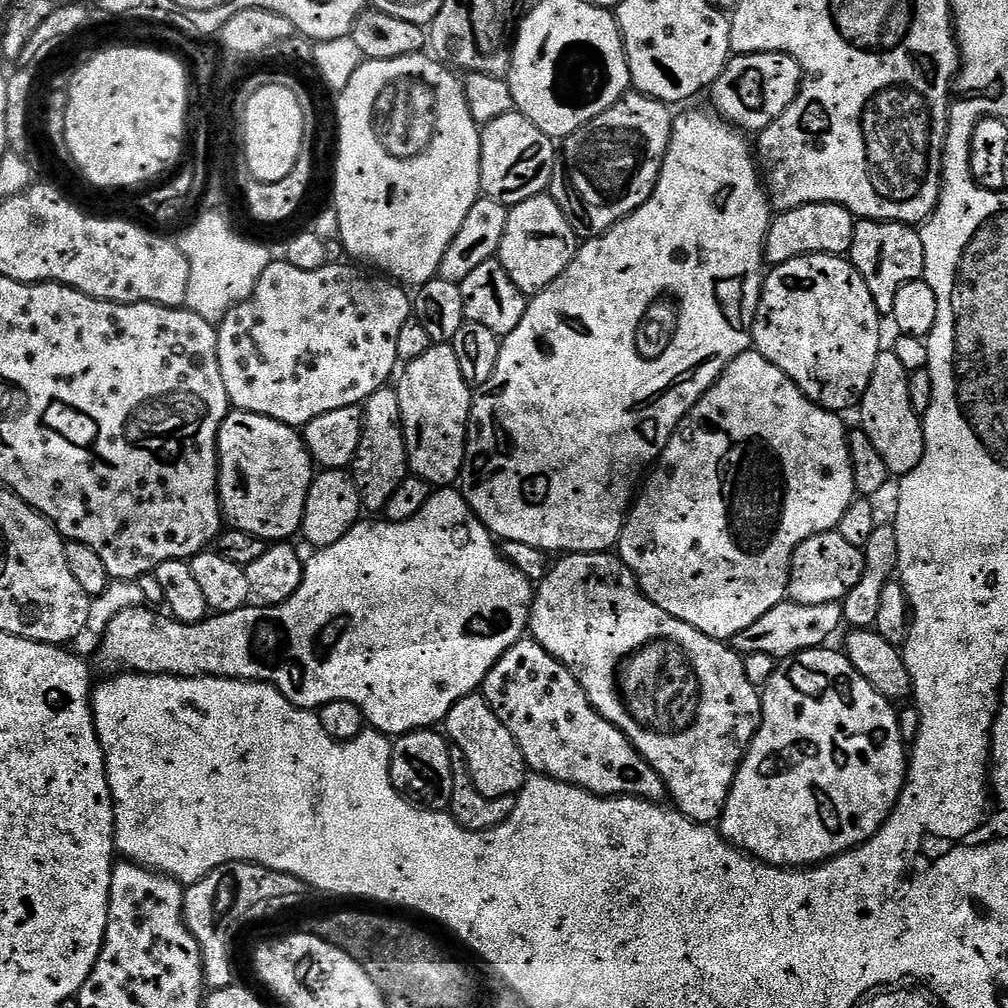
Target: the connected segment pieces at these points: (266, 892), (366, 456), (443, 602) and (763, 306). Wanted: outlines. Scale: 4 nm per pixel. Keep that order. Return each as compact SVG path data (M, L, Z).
M241 860L218 866L198 883L187 885L184 888L184 920L200 947L205 985L215 990L237 983L238 976L232 969L232 936L255 920L298 907L304 900L304 892L306 886L298 878Z
M385 386L377 390L364 401L364 429L360 445L350 465L350 475L356 482L360 495L360 506L365 513L383 513L390 502L390 494L402 486L402 482L410 475L408 451L404 441L402 426L402 410L398 406L398 394L395 387Z
M444 486L433 491L432 496L406 522L383 522L371 524L368 518L361 519L356 527L350 529L338 542L330 546L313 551L312 557L307 557L304 565L302 586L290 599L281 604L271 606L245 606L233 612L222 612L209 615L196 624L181 624L175 618L167 615L159 616L159 611L148 606L128 609L109 624L107 632L102 637L104 648L108 651L108 660L117 664L117 669L154 676L221 676L227 680L255 680L261 684L275 684L276 689L290 701L295 708L305 710L319 710L325 704L341 700L354 702L358 710L362 710L365 721L375 731L383 732L389 738L399 738L408 732L419 732L439 725L448 717L448 711L459 700L473 695L483 685L488 672L497 664L519 640L525 639L529 631L528 617L532 610L534 595L533 581L518 571L515 566L504 559L497 541L488 527L480 521L472 507L464 501L463 491L452 486Z
M795 256L790 262L775 265L765 275L764 285L760 291L758 310L752 323L752 343L755 351L760 352L770 362L774 362L774 366L778 366L778 370L785 372L812 399L813 404L819 404L829 412L844 414L847 408L855 409L859 405L860 399L863 398L870 386L870 374L874 374L874 362L878 362L878 354L882 350L880 323L882 323L880 311L876 308L874 298L862 278L862 274L858 274L851 259L843 256Z

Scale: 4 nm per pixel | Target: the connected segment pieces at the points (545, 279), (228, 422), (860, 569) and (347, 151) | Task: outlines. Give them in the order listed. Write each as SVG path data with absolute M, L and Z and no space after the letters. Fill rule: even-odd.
M543 194L508 208L506 234L502 234L498 259L506 274L510 274L514 286L531 298L556 283L576 257L577 247L578 237L566 214L551 195Z
M239 410L229 411L222 422L216 439L218 457L218 491L222 512L232 519L231 523L244 532L254 534L269 542L284 542L301 531L304 523L304 507L308 497L308 487L313 482L314 461L308 455L301 433L288 424L274 418L250 414Z
M839 530L814 534L794 550L787 599L802 606L840 604L864 573L864 550L846 542Z
M424 52L410 54L406 58L364 60L354 71L354 76L350 78L346 88L336 98L336 120L340 123L340 149L336 152L336 201L334 201L334 207L338 214L338 226L340 227L338 238L344 244L345 253L353 261L365 260L366 263L381 268L384 271L381 273L385 277L404 286L409 286L408 284L419 286L437 279L442 254L446 254L450 242L454 242L454 234L458 234L458 230L462 230L462 222L466 222L466 214L470 214L474 202L481 199L482 196L480 186L482 128L470 114L470 106L464 97L464 85L461 77L451 67L445 66L441 61Z

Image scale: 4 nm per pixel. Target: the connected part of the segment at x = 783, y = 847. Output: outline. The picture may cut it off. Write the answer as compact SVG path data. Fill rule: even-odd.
M832 646L811 648L805 652L799 652L788 656L785 660L775 665L772 677L768 685L762 688L762 703L760 705L760 729L756 732L744 761L736 772L732 783L732 789L728 795L728 801L718 821L718 831L733 848L739 848L741 852L757 859L761 864L770 864L774 868L791 868L803 870L809 866L823 864L825 860L832 860L851 848L857 848L864 844L887 822L888 816L896 808L897 802L904 789L904 782L908 778L909 753L906 751L902 734L899 733L899 718L893 701L888 700L862 674L854 670L847 655L843 651L835 652Z

